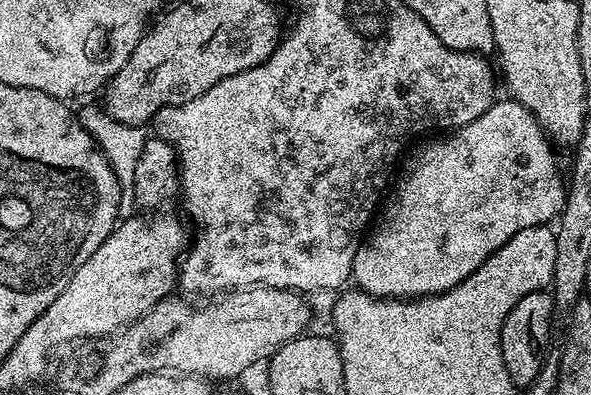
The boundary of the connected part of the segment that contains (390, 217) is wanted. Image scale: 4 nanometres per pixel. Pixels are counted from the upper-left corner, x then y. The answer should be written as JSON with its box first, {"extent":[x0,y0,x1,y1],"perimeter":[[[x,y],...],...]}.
{"extent":[352,102,566,301],"perimeter":[[[493,102],[492,107],[470,125],[433,138],[436,139],[433,143],[418,148],[403,160],[404,172],[396,183],[396,192],[387,196],[388,208],[384,216],[382,211],[356,251],[352,279],[359,290],[376,299],[401,301],[441,295],[466,281],[489,257],[502,249],[514,233],[551,224],[563,211],[566,179],[560,176],[552,140],[521,103],[500,102]]]}

